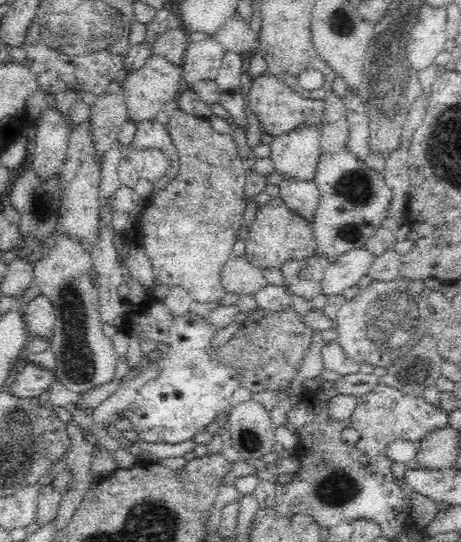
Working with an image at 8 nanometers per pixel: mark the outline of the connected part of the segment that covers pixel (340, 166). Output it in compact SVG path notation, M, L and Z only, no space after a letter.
M343 147L335 153L322 153L314 176L315 184L320 191L319 205L315 209L312 225L317 242L316 253L329 259L336 258L351 249L364 247L369 239L379 228L386 225L388 205L392 198L389 184L385 182L383 171L377 171L368 166L363 159L357 159L356 155L348 148Z

